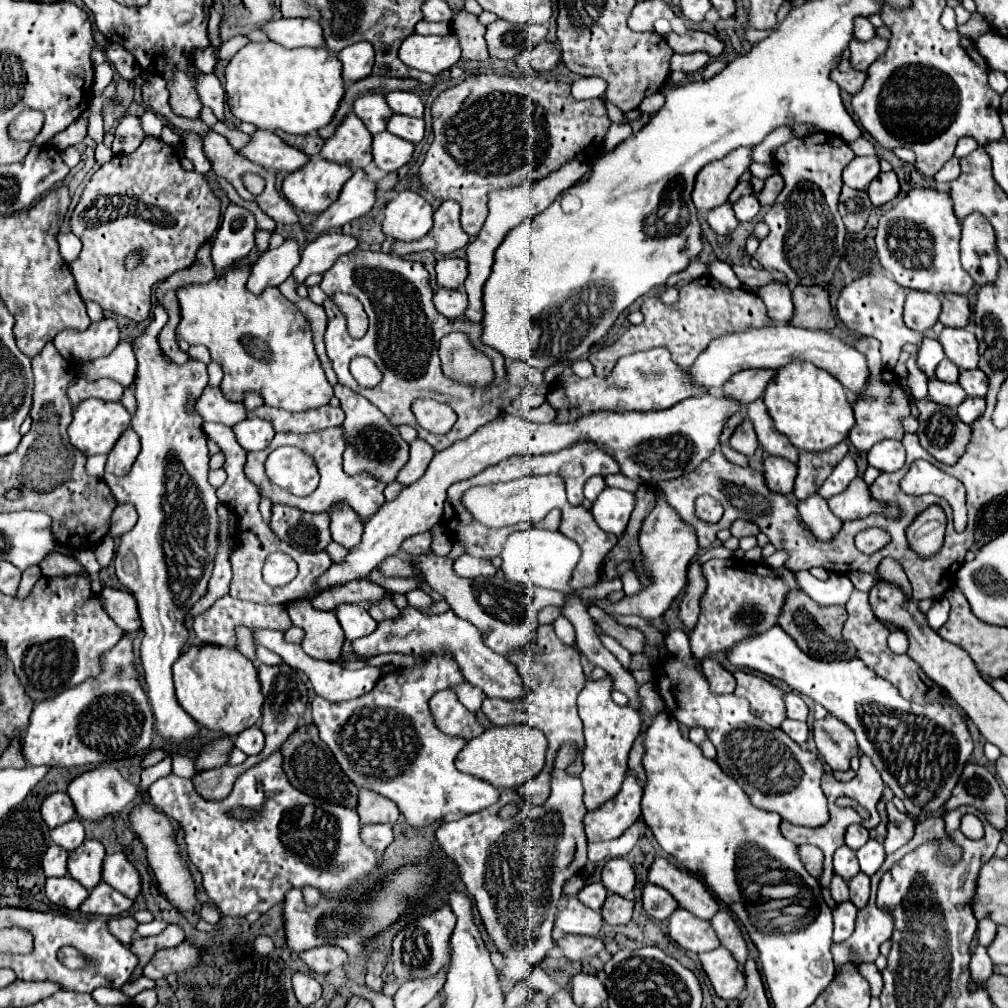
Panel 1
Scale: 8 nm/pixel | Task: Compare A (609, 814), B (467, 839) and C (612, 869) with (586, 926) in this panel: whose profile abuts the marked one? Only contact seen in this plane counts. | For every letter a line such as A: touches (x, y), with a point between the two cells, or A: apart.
A: apart
B: touches (556, 915)
C: apart

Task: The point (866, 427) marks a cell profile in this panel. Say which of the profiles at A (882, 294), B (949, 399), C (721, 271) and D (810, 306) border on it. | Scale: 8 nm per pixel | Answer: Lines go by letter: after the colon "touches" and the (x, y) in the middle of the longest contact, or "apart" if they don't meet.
A: touches (879, 349)
B: apart
C: apart
D: apart

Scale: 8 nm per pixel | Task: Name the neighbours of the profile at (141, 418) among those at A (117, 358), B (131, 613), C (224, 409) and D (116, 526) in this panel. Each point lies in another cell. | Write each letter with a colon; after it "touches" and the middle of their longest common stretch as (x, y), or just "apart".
A: touches (136, 361)
B: touches (136, 603)
C: touches (199, 415)
D: touches (136, 519)

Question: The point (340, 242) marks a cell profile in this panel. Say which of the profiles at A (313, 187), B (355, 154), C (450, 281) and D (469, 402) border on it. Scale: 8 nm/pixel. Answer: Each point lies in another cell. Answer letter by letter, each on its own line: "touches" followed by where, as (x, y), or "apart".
A: apart
B: apart
C: apart
D: touches (338, 257)

